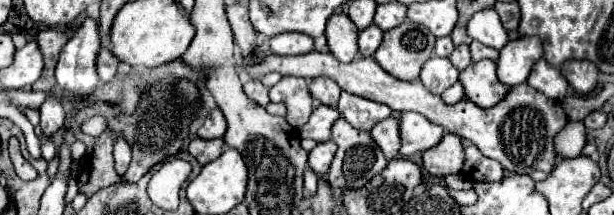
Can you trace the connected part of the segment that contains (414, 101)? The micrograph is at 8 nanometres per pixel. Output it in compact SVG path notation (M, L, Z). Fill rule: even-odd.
M312 51L306 55L296 55L296 57L270 55L268 59L256 63L254 67L242 67L242 69L254 79L264 75L264 73L270 73L270 71L278 71L282 75L294 75L294 77L310 77L310 79L318 77L318 75L326 75L326 77L334 79L340 85L340 89L344 89L352 95L358 95L358 97L368 97L372 101L386 103L392 111L422 113L432 123L442 125L448 133L454 133L454 135L460 135L460 137L472 141L482 151L482 155L496 159L506 171L516 173L516 175L530 173L534 169L550 173L550 169L554 167L554 159L556 159L552 139L568 123L568 117L562 111L560 103L548 99L546 95L538 93L536 89L532 89L526 83L512 87L512 91L506 95L506 99L490 109L482 109L482 107L474 105L470 99L462 99L454 105L448 105L438 95L430 93L420 81L408 83L408 81L400 81L400 79L392 77L372 57L370 59L356 57L350 63L340 63L332 53Z

